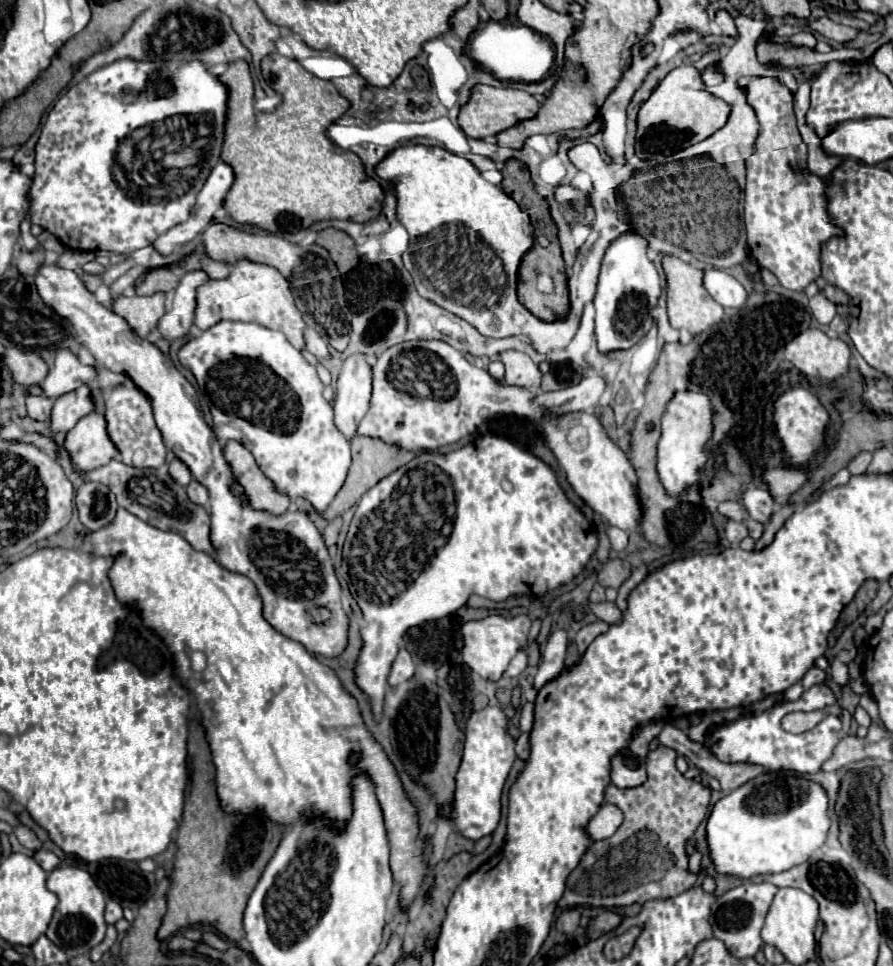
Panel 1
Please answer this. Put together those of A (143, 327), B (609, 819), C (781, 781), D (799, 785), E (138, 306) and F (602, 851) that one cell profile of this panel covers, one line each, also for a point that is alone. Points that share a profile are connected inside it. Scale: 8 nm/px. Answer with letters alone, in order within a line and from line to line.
A E
B
C D
F

